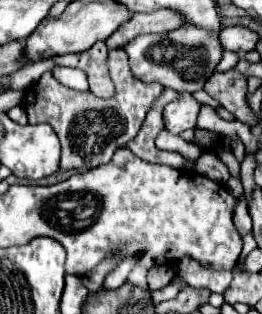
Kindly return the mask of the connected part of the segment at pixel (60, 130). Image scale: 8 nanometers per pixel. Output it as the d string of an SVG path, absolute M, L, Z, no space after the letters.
M123 49L109 51L109 75L115 83L115 95L111 99L95 97L91 91L75 91L61 85L51 73L27 89L25 95L25 113L29 123L49 123L59 141L61 141L61 163L63 171L67 169L93 169L103 163L109 163L113 153L137 137L149 109L163 95L159 83L141 83L133 79L127 63L127 53Z

